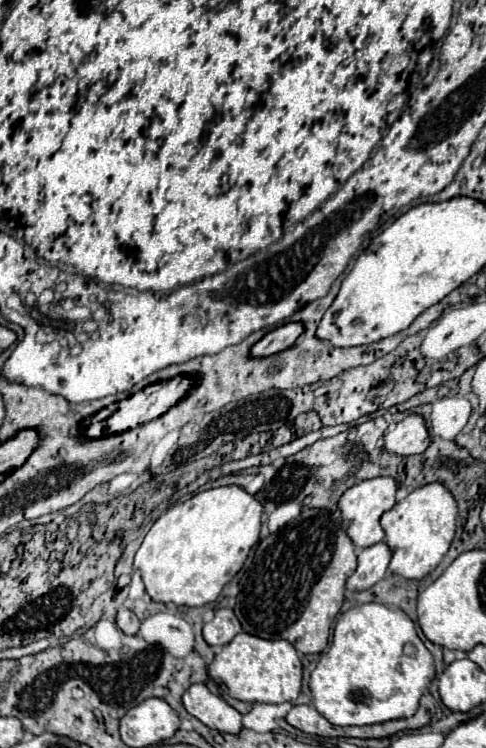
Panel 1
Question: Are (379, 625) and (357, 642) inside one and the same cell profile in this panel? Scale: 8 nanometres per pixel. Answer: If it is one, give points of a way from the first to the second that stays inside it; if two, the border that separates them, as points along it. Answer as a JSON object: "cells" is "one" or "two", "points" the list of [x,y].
{"cells":"one","points":[[367,635]]}

